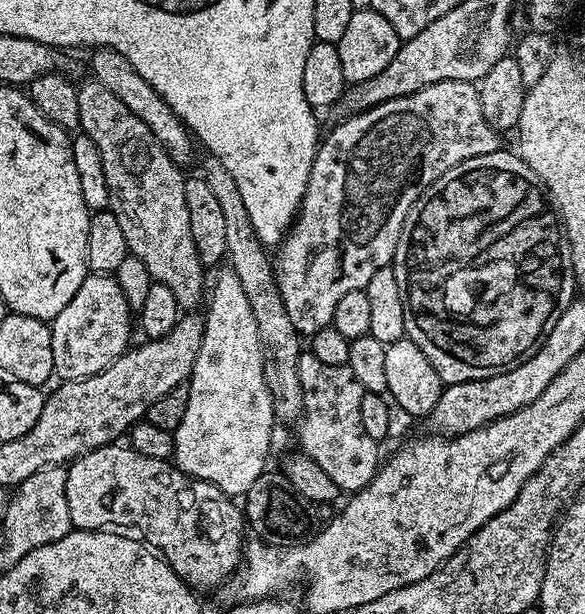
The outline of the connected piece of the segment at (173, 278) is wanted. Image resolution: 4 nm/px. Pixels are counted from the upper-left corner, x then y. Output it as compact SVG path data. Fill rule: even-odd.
M96 80L80 83L77 86L77 95L79 130L91 140L95 140L95 148L99 148L99 160L103 160L103 176L107 176L109 209L112 210L115 220L119 220L123 236L127 236L130 254L147 264L147 272L154 282L167 284L167 288L175 292L175 300L181 305L182 311L196 311L202 305L203 295L207 290L207 267L201 263L201 257L195 248L195 236L191 236L191 216L187 216L185 195L186 175L181 174L182 167L169 158L168 152L160 146L159 140L155 140L147 124L139 120L138 116L103 84Z

